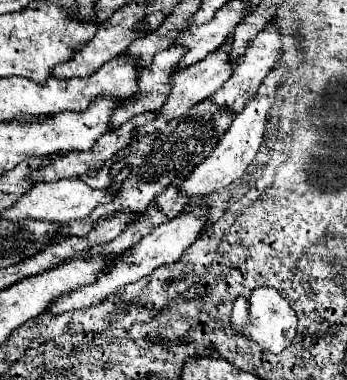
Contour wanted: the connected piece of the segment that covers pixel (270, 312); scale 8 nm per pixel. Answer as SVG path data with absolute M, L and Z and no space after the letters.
M257 286L251 292L251 322L257 332L251 338L271 352L285 350L297 330L297 316L289 302L271 286Z

